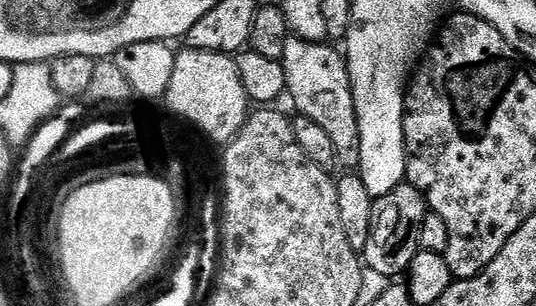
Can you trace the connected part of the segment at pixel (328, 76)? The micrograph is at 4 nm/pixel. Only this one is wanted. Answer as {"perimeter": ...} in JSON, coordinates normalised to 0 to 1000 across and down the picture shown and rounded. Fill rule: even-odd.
{"perimeter":[[[539,118],[537,137],[534,141],[534,167],[530,170],[530,229],[534,232],[534,304],[545,330],[552,340],[552,369],[558,379],[569,382],[571,389],[586,389],[586,402],[593,402],[593,415],[601,415],[608,425],[608,444],[623,464],[623,493],[627,497],[627,523],[636,542],[644,539],[644,556],[664,559],[672,549],[672,444],[668,441],[668,376],[664,373],[664,353],[660,350],[660,297],[657,294],[657,275],[653,271],[653,232],[649,229],[649,206],[640,170],[634,173],[627,160],[629,150],[619,141],[578,141],[576,134],[565,134],[554,121]]]}

